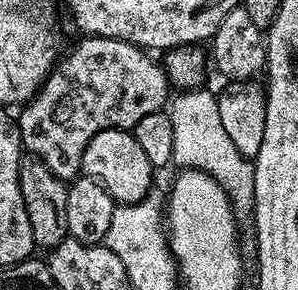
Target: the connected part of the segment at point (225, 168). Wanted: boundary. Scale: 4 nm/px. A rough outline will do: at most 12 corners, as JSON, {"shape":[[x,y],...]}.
{"shape":[[209,88],[169,102],[173,164],[235,177],[235,212],[253,214],[254,167],[220,123]]}

